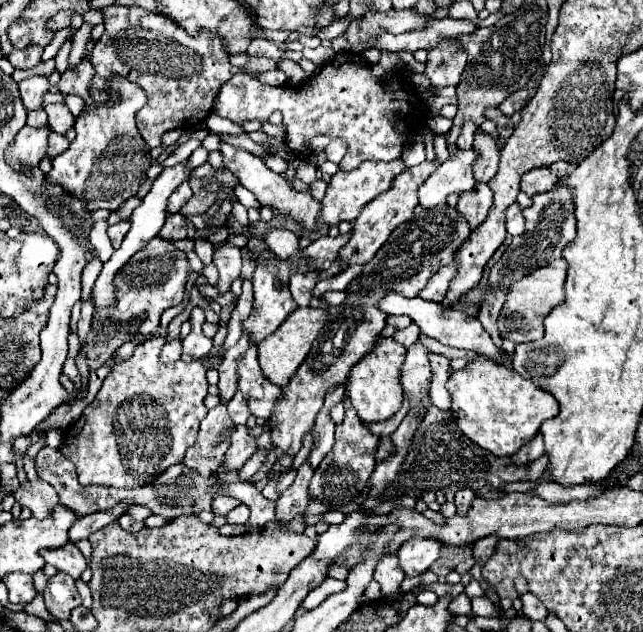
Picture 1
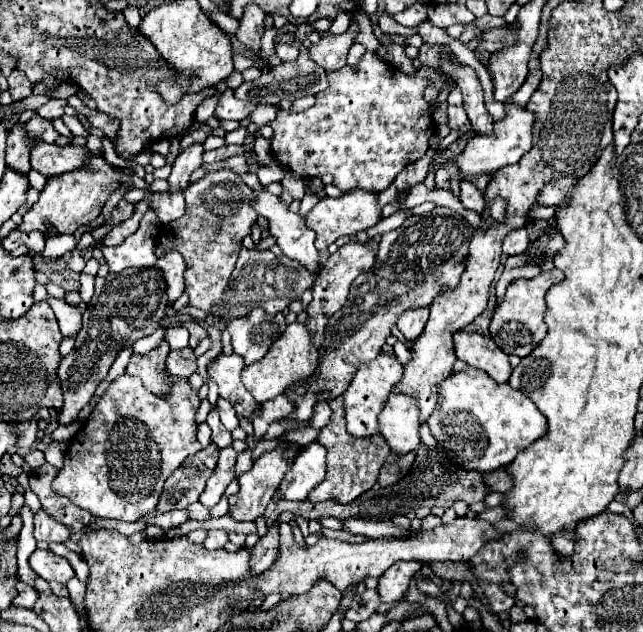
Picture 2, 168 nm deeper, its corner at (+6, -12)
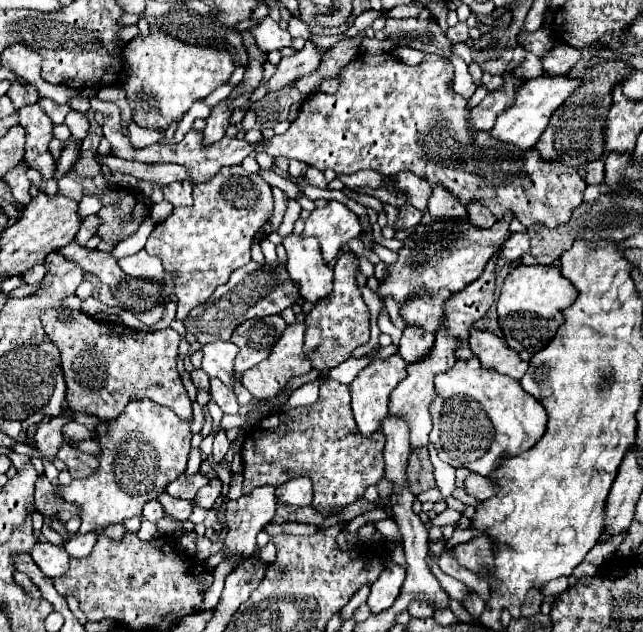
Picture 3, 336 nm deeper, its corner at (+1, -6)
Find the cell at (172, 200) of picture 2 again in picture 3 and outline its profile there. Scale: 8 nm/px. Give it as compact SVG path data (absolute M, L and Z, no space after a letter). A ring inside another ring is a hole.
M190 180L172 182L172 184L164 186L162 190L164 190L164 198L168 202L172 202L174 206L190 206L190 202L192 202L192 182Z

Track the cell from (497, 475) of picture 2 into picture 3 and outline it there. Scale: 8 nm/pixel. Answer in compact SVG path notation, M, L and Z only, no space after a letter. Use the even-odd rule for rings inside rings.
M470 474L464 484L466 484L466 492L476 500L488 500L496 492L496 486L486 476Z

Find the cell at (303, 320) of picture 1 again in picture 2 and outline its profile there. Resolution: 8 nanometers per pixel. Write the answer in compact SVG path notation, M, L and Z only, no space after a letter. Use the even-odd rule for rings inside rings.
M293 322L281 334L277 344L273 344L273 348L269 348L265 358L257 360L257 364L245 366L245 370L241 374L241 380L243 380L245 388L253 394L253 398L259 404L263 404L263 402L269 402L275 396L283 394L289 384L299 382L303 378L309 378L317 368L317 358L319 358L319 352L313 344L313 338L311 338L311 332L307 330L307 326L299 324L299 322Z

